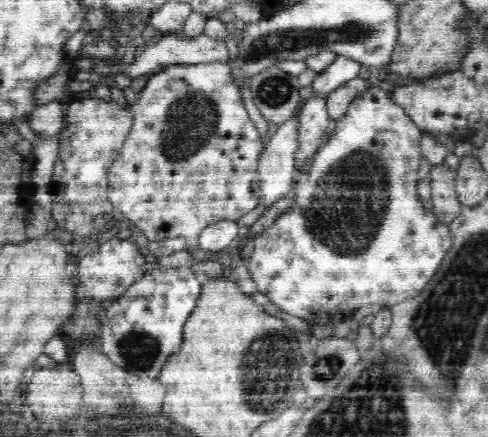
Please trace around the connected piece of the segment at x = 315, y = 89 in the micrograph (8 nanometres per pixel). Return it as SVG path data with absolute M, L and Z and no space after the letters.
M337 55L325 70L318 73L305 94L319 94L327 98L329 94L343 86L345 82L357 78L359 70L361 70L361 63L349 57Z

